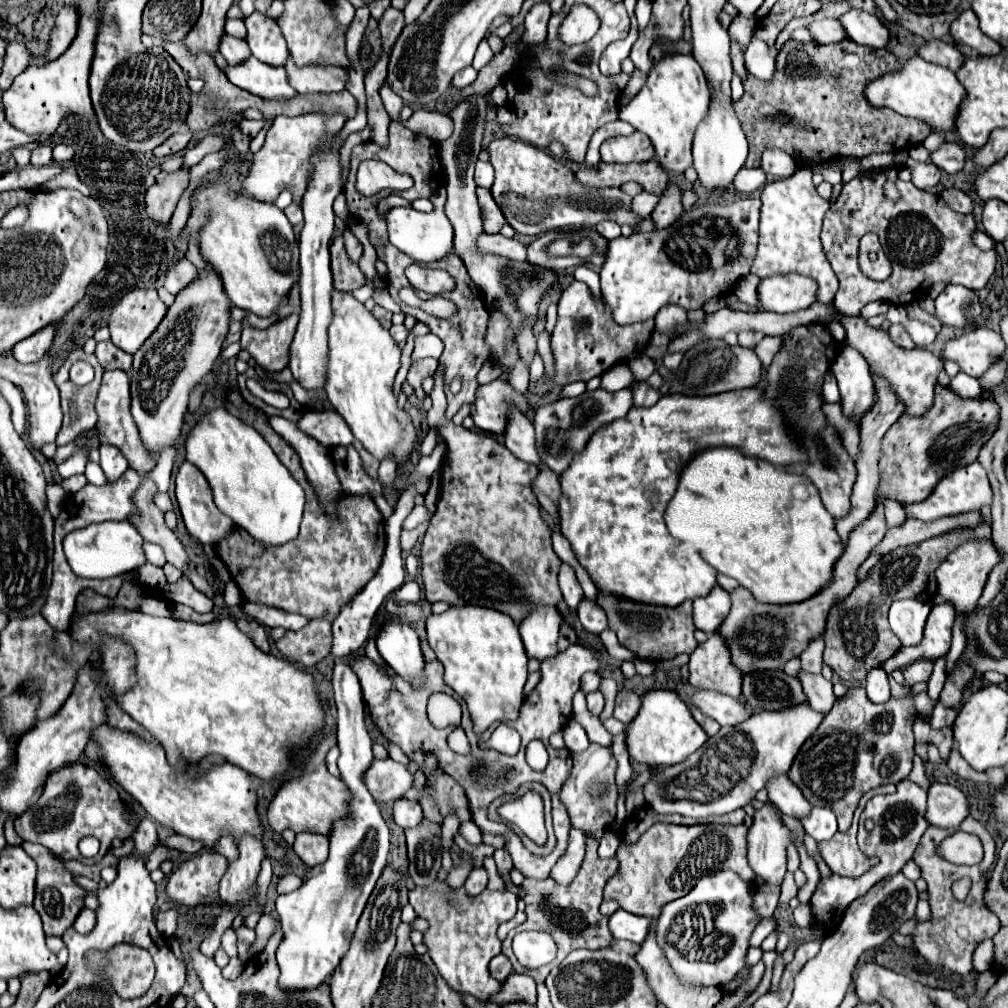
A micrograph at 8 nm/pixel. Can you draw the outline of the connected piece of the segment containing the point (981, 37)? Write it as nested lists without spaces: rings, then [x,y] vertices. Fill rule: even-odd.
[[[965,10],[961,12],[961,16],[951,24],[951,34],[955,44],[963,44],[963,46],[971,46],[975,48],[981,56],[995,56],[1001,54],[1003,48],[999,42],[995,42],[993,38],[985,36],[979,28],[979,20],[975,16],[973,10]]]

